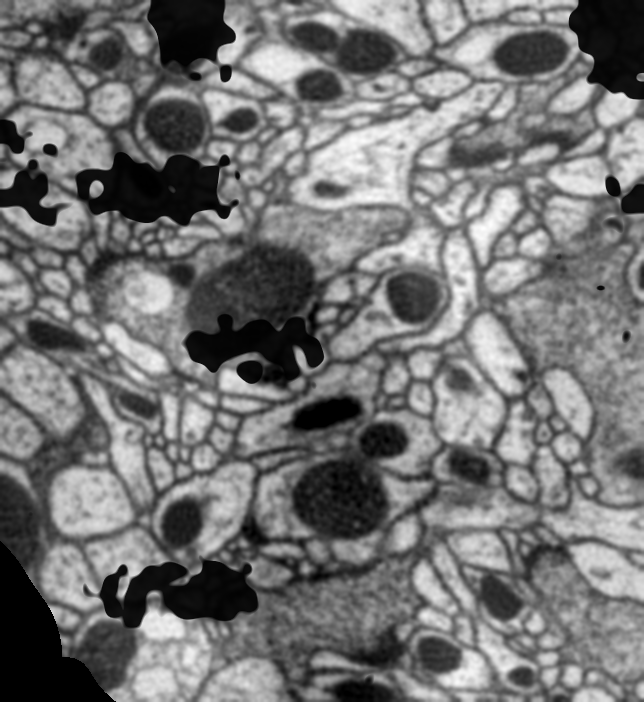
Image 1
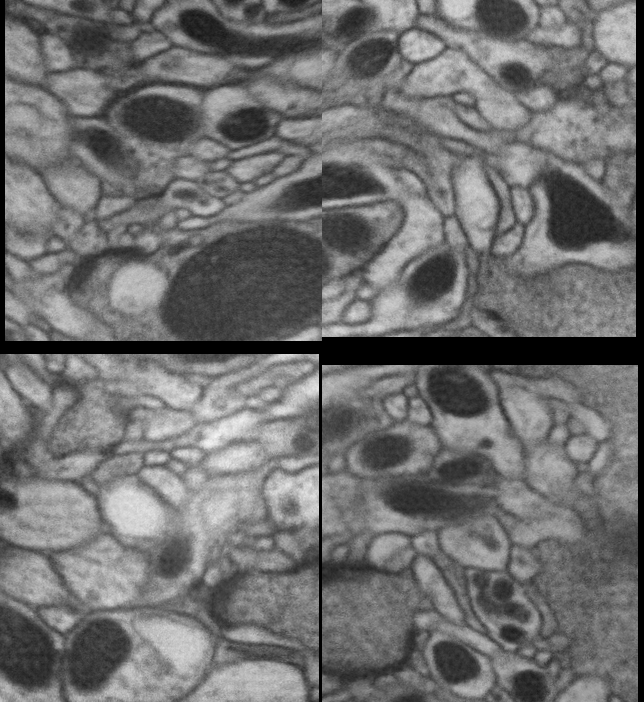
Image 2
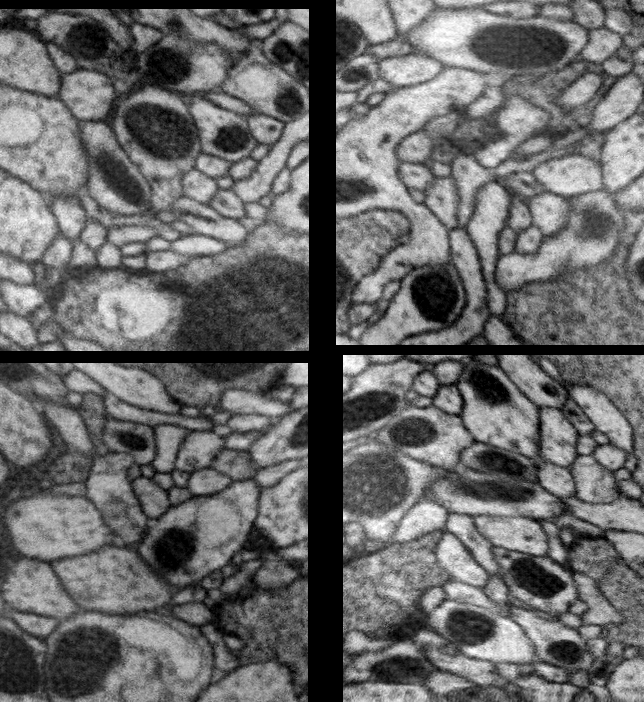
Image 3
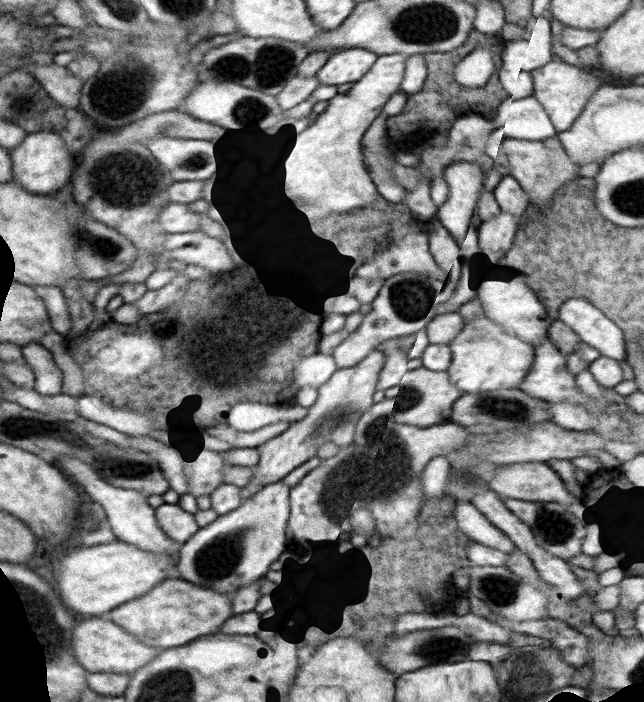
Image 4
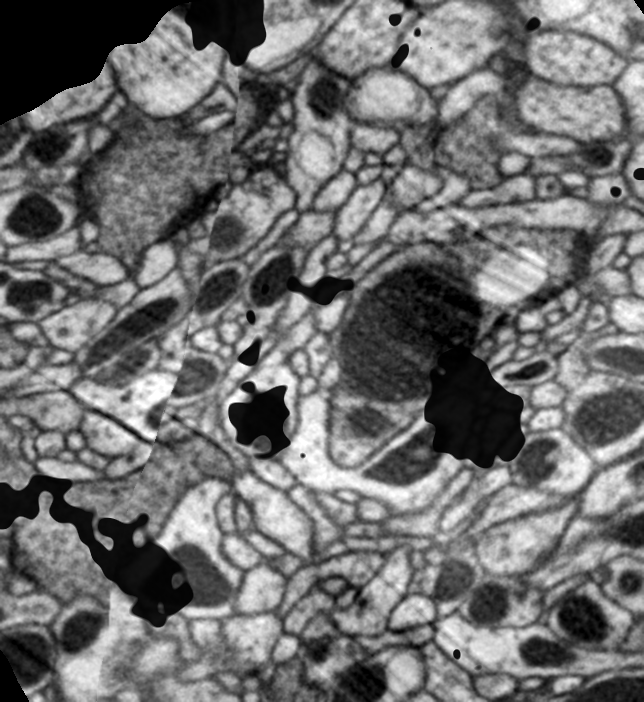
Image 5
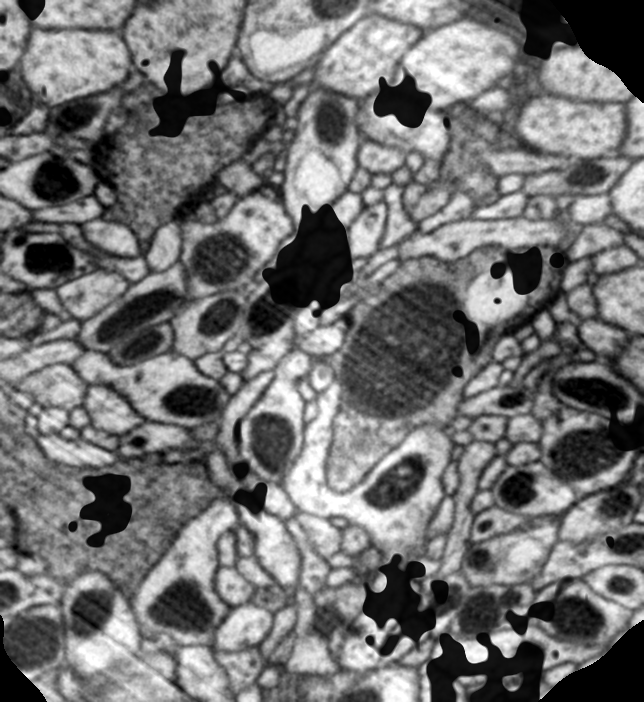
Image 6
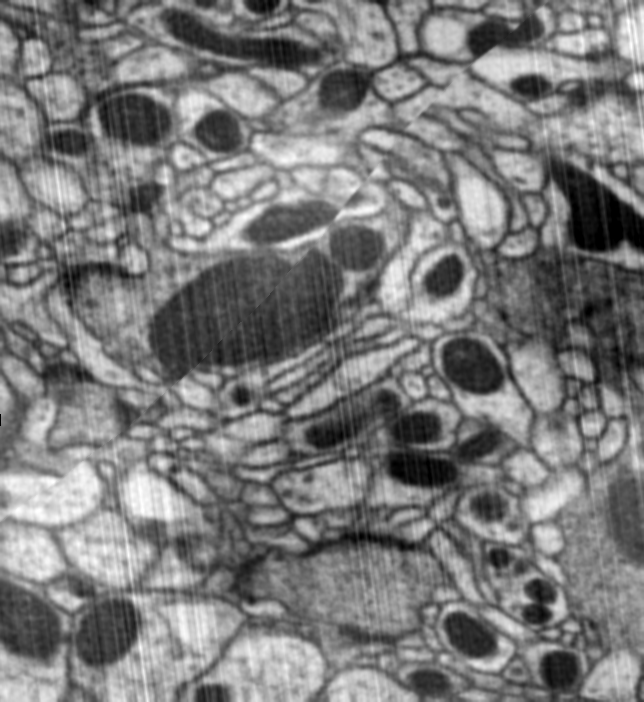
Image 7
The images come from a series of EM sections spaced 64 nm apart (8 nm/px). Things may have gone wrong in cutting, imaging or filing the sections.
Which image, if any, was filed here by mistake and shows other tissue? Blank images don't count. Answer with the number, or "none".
none

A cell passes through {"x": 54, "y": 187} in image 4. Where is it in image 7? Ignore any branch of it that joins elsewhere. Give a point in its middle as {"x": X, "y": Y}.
{"x": 60, "y": 100}

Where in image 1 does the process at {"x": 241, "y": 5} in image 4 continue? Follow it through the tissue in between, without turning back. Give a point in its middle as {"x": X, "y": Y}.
{"x": 382, "y": 6}

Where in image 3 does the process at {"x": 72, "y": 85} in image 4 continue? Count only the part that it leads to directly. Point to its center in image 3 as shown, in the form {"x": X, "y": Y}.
{"x": 120, "y": 34}

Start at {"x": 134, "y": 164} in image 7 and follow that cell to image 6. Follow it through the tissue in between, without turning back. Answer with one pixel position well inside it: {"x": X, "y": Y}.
{"x": 589, "y": 452}

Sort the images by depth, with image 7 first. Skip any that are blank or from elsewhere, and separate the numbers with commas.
7, 2, 5, 6, 3, 1, 4

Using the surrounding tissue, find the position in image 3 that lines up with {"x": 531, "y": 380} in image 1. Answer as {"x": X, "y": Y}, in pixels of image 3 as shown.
{"x": 561, "y": 396}

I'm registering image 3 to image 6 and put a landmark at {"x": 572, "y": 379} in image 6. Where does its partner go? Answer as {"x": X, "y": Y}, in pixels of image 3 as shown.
{"x": 119, "y": 194}

